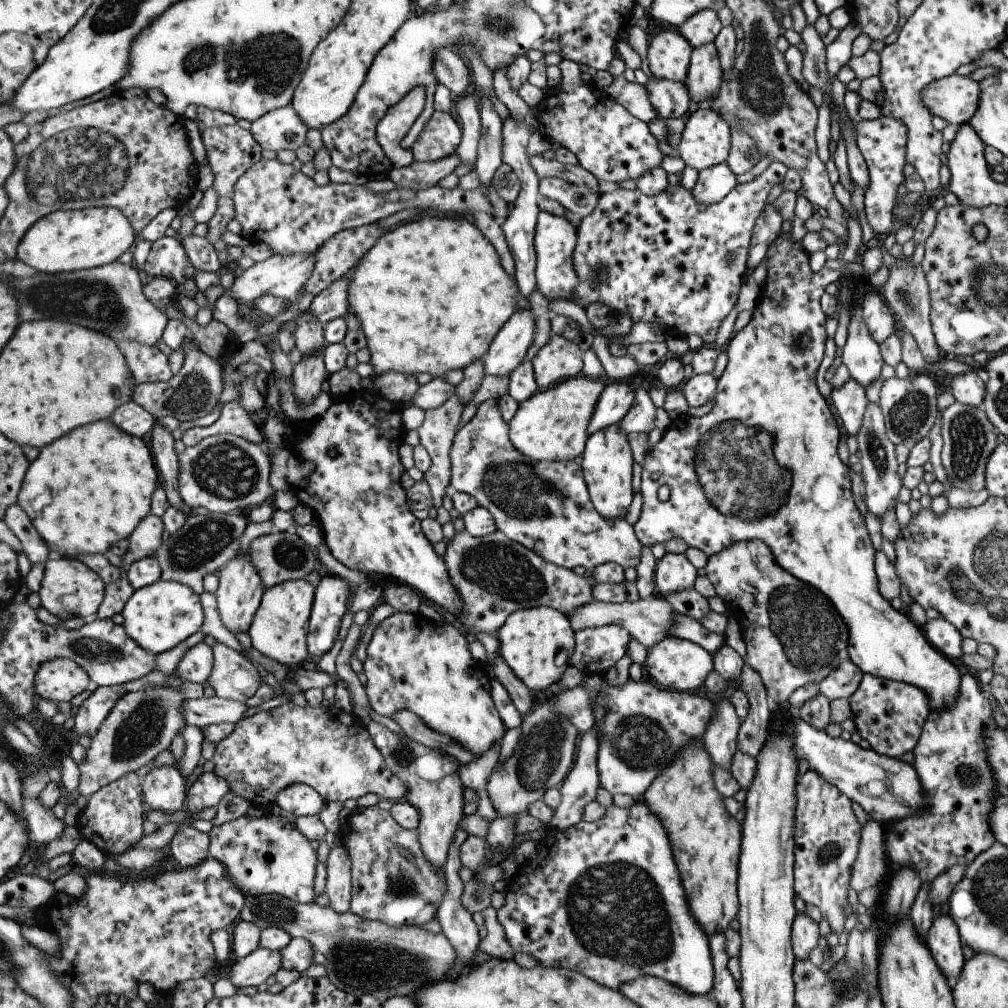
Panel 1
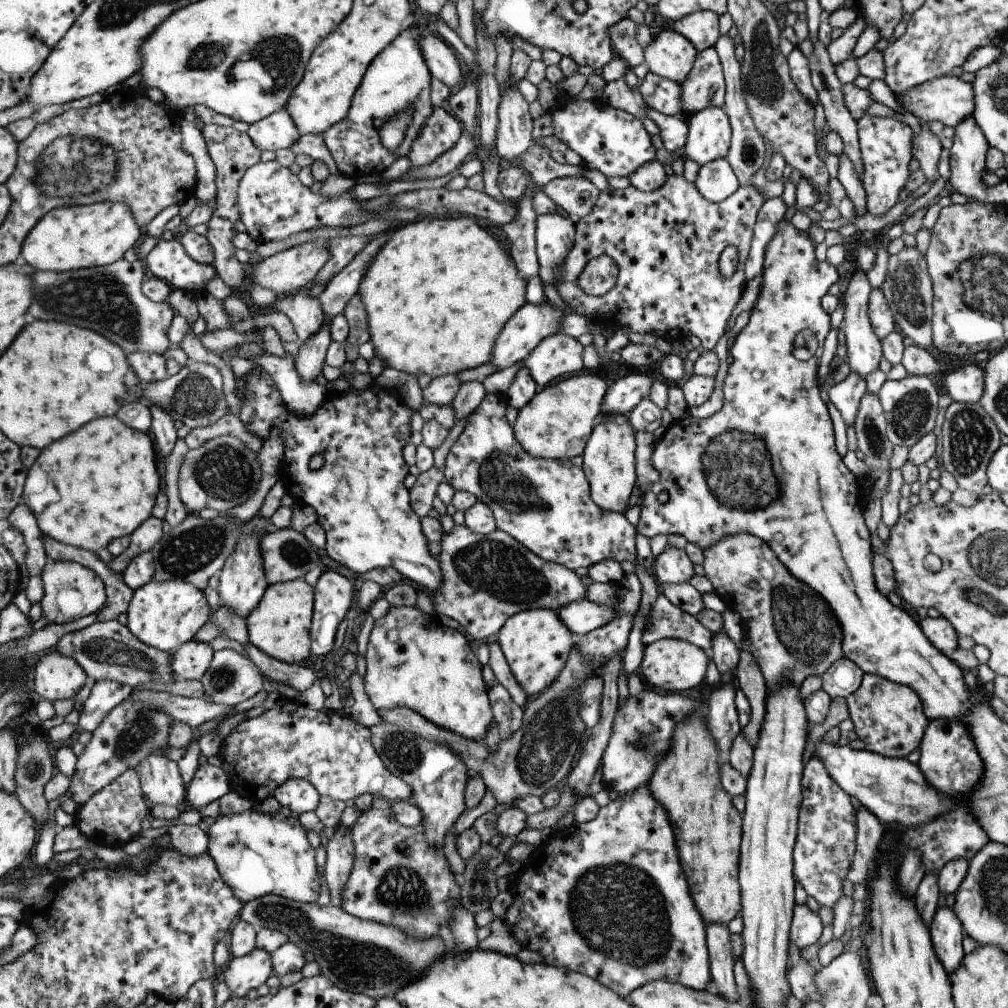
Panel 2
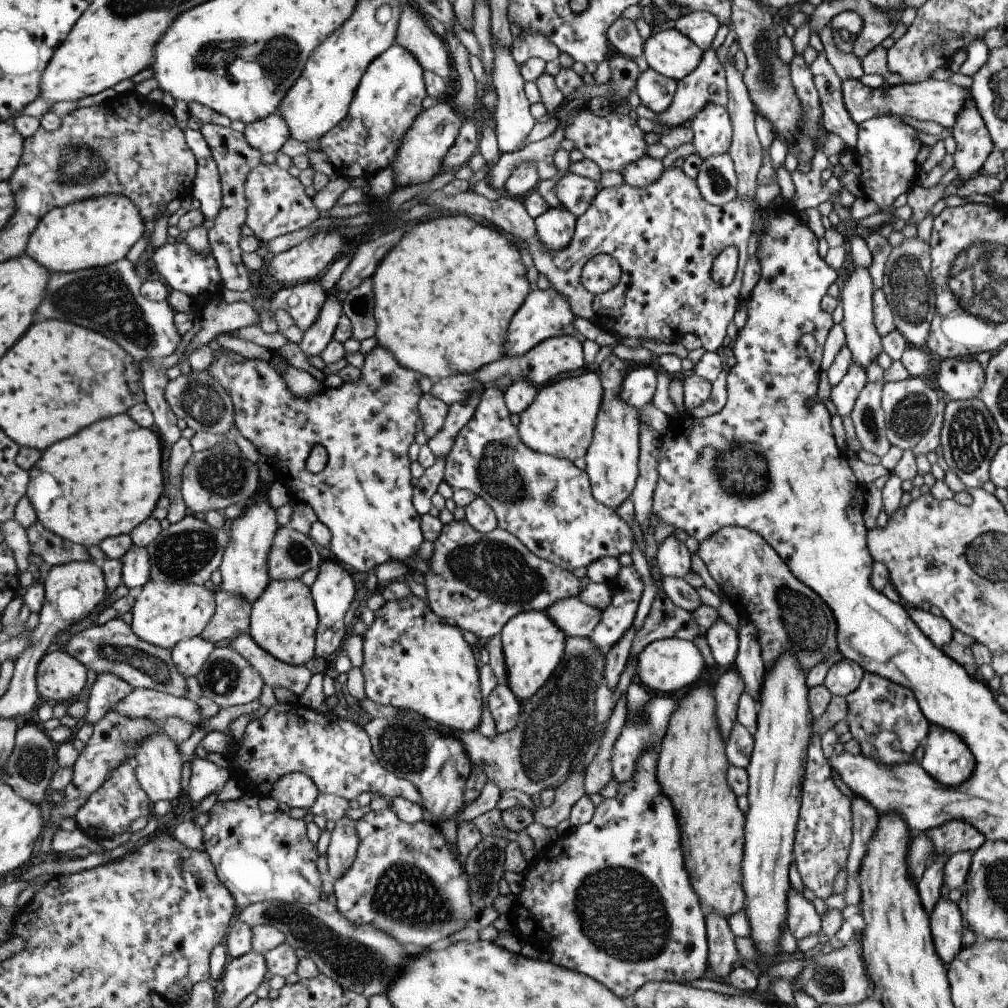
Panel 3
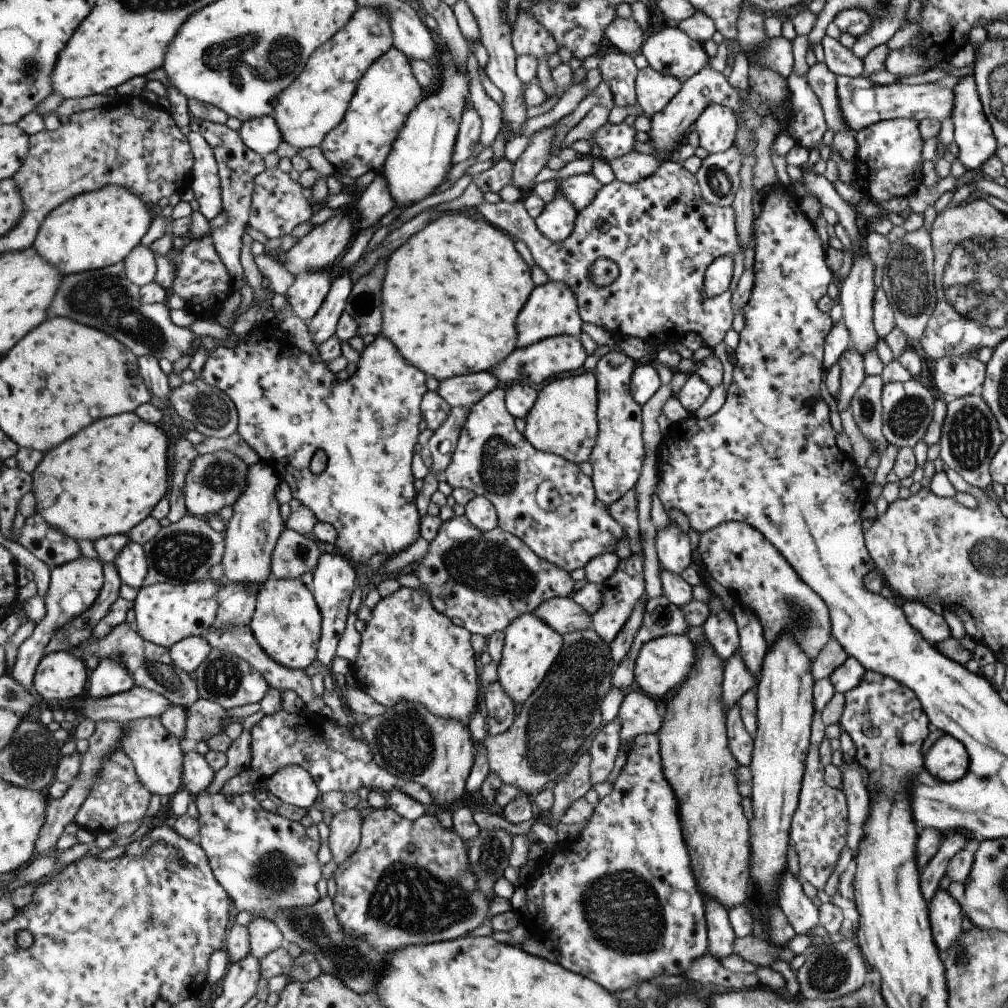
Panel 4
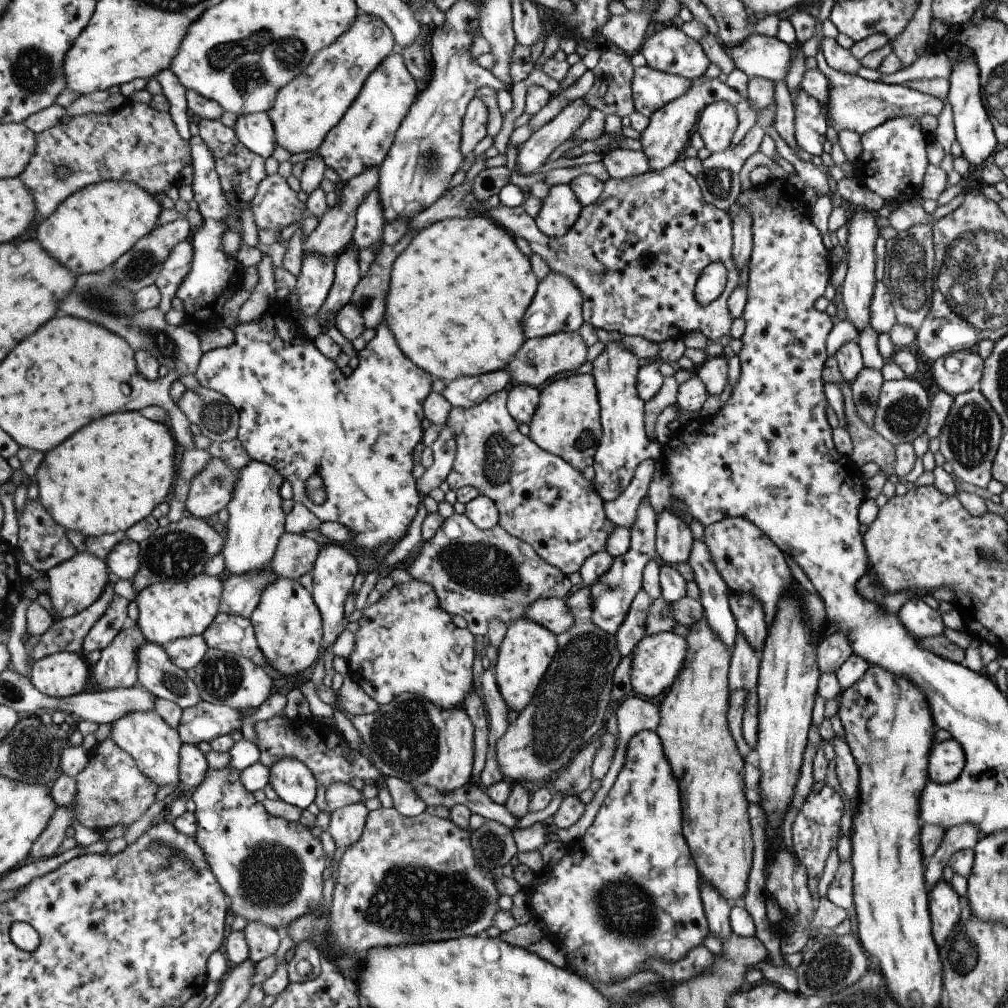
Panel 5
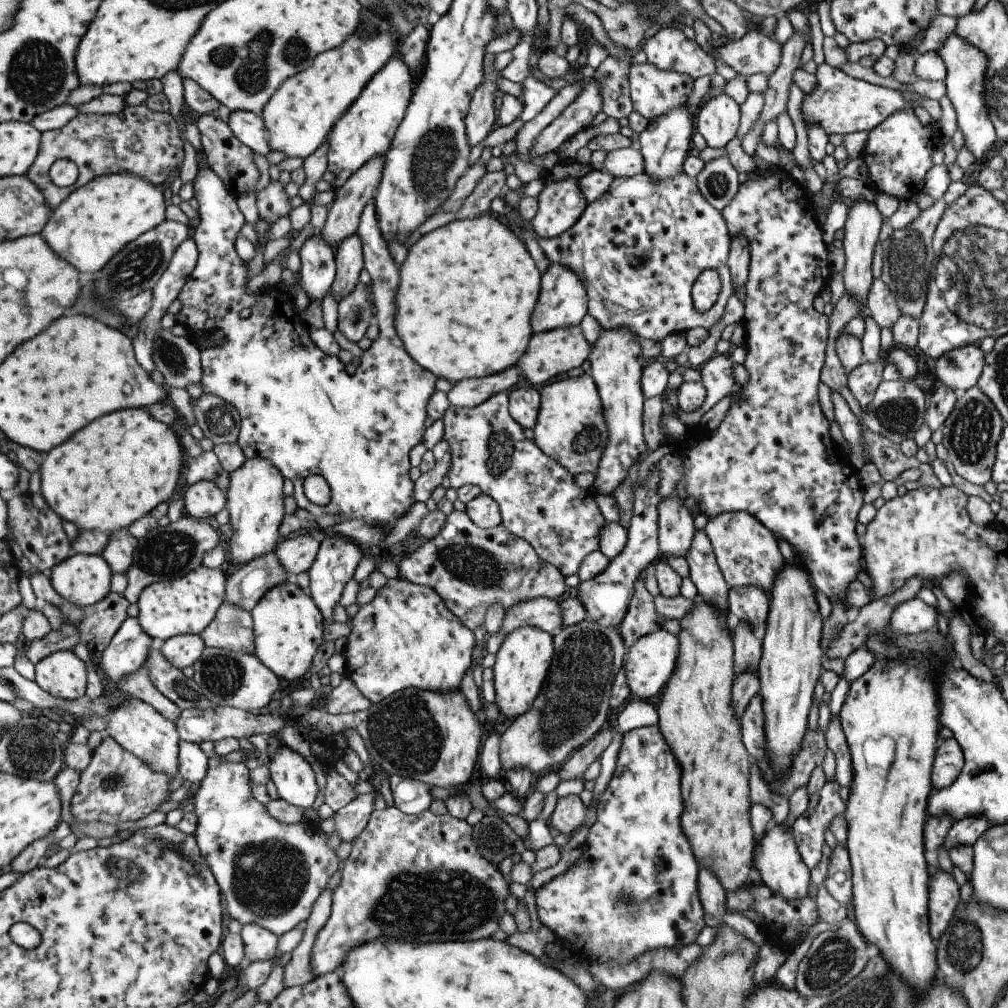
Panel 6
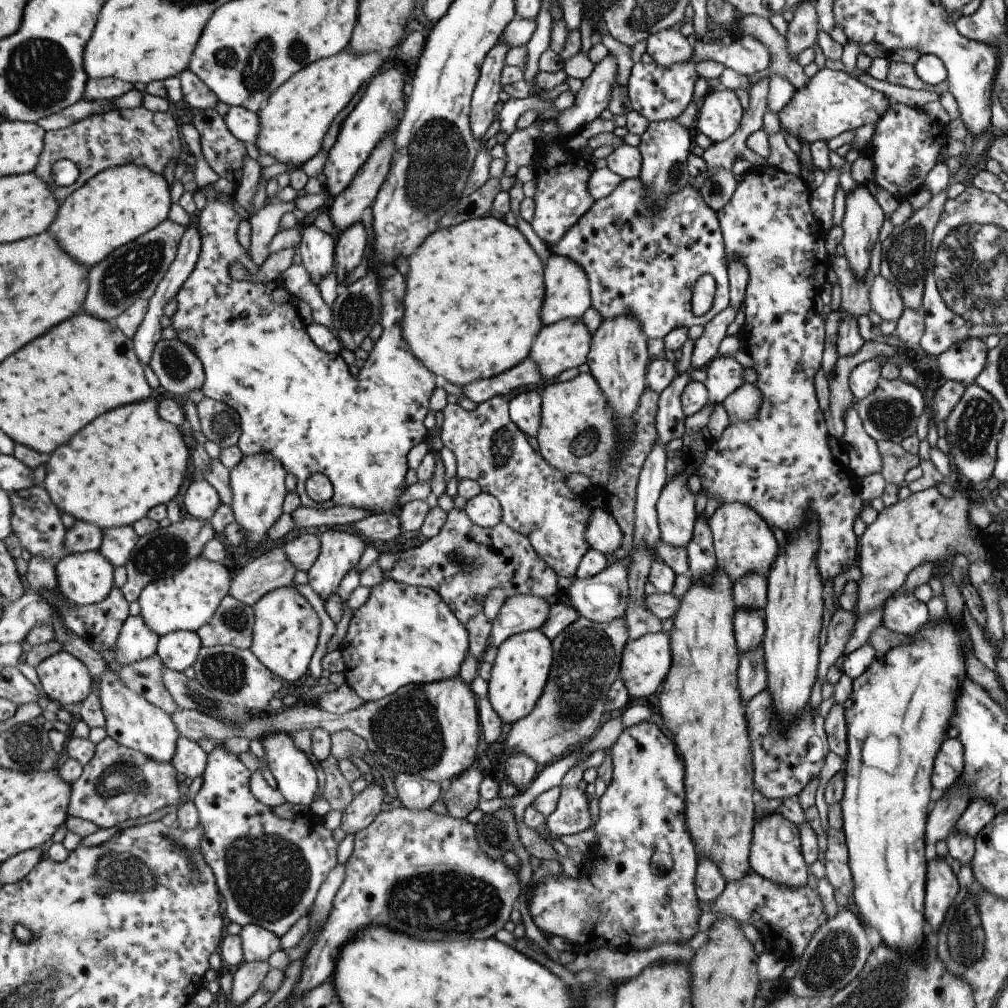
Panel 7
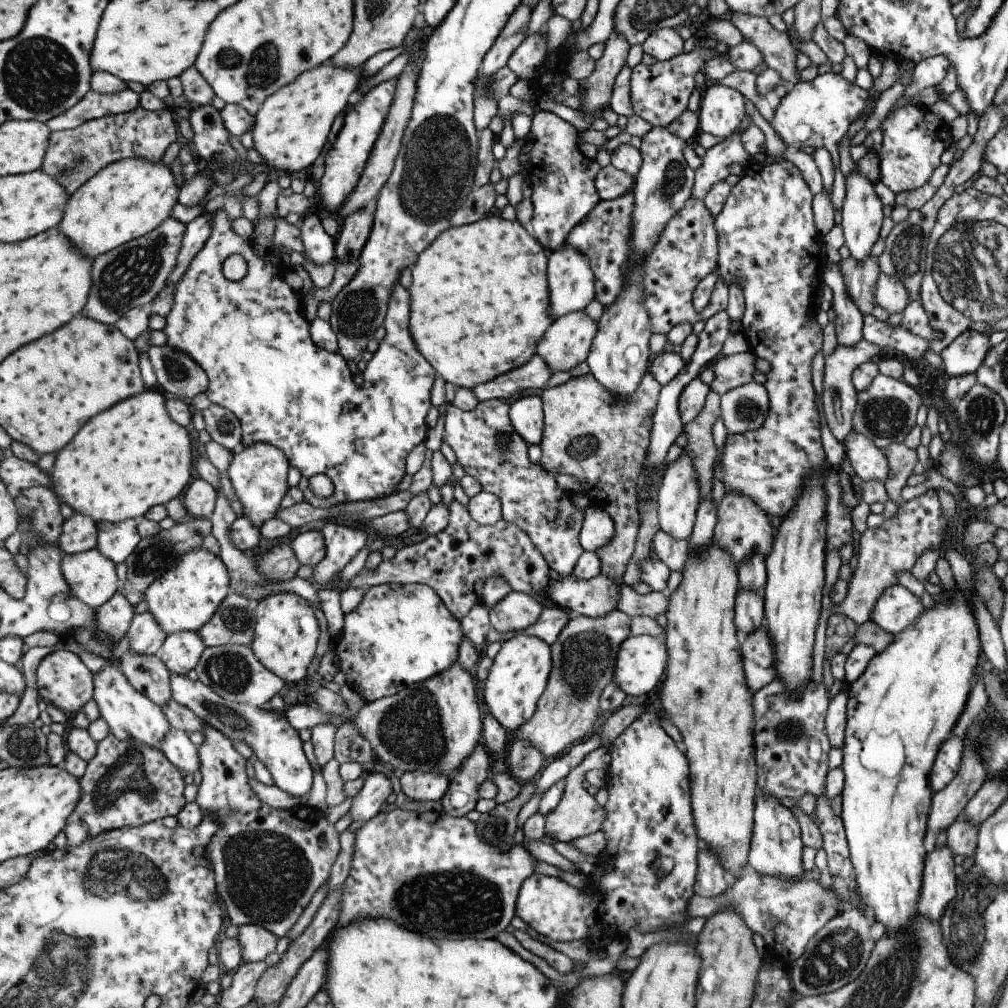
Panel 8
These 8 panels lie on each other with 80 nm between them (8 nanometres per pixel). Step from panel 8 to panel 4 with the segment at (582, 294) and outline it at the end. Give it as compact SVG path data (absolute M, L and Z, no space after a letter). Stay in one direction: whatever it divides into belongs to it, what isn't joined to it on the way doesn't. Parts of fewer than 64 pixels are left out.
M545 282L542 286L534 286L523 308L515 318L515 349L525 348L545 338L569 335L580 338L581 320L577 312L577 302L573 292L561 282Z

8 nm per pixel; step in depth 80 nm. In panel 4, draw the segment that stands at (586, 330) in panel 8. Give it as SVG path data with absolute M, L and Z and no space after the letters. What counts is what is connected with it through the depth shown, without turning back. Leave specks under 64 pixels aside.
M569 335L549 337L535 342L535 344L529 344L525 348L514 349L507 358L497 362L493 368L489 368L489 374L493 374L493 378L503 386L528 382L529 384L541 384L541 382L547 382L549 378L553 378L561 372L577 370L577 368L583 366L587 357L580 344L580 338Z

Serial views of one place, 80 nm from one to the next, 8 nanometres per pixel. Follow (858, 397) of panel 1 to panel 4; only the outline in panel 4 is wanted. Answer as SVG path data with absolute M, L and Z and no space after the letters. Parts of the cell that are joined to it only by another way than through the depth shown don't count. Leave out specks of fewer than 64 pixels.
M851 345L841 354L839 360L839 368L841 368L840 386L837 390L837 398L835 403L837 412L843 412L845 408L850 408L850 401L855 394L855 390L859 388L859 384L865 378L865 372L862 362L862 356L859 352L855 352Z

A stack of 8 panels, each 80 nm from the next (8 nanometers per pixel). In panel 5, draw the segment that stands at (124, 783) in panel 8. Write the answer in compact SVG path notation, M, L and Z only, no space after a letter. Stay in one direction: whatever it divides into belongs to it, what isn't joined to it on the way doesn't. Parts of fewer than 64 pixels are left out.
M112 738L96 745L92 751L87 769L79 774L77 781L76 819L83 827L93 829L93 831L96 832L115 826L115 824L129 826L133 824L133 822L137 822L137 820L157 802L157 792L159 792L159 786L157 786L149 776L145 776L145 774L141 772L133 756L128 754L123 748L120 748Z

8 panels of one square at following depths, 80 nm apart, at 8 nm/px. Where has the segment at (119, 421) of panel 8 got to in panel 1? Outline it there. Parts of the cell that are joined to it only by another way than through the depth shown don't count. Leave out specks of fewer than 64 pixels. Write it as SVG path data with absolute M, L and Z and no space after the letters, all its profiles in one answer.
M103 419L103 422L95 422L83 428L73 430L73 434L67 434L65 438L59 438L51 445L47 445L41 449L39 458L31 463L27 476L22 484L20 495L18 496L18 504L21 505L27 514L33 519L33 524L45 539L45 542L52 550L52 556L63 556L69 558L78 558L82 554L97 554L111 550L119 541L129 539L133 531L143 522L145 518L152 514L152 498L159 486L159 472L153 464L153 457L149 446L145 444L145 440L138 436L133 436L129 432L125 432L120 426L117 426L111 419Z

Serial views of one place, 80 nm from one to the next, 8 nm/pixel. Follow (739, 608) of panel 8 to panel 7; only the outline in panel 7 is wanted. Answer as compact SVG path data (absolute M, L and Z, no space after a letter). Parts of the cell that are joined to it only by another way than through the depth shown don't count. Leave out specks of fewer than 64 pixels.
M737 609L732 627L738 654L756 647L764 636L764 619L761 610Z

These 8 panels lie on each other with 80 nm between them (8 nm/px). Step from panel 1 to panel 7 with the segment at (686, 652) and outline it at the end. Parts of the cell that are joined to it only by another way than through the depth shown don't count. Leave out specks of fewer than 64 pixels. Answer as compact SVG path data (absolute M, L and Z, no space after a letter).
M647 633L624 644L618 670L619 680L623 683L631 701L645 701L664 681L672 661L668 633Z

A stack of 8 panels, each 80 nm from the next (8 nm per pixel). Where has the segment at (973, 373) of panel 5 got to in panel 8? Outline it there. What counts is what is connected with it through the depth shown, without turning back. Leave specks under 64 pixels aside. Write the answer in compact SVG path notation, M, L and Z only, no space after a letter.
M964 330L939 353L945 374L952 377L975 373L989 350L988 337L976 330Z

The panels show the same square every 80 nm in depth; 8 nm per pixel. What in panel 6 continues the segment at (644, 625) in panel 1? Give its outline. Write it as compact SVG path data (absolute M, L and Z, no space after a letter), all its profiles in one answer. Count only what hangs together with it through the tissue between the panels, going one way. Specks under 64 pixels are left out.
M535 597L516 602L504 610L496 633L488 635L484 652L495 654L507 633L521 627L535 627L554 637L561 630L560 610L557 600Z

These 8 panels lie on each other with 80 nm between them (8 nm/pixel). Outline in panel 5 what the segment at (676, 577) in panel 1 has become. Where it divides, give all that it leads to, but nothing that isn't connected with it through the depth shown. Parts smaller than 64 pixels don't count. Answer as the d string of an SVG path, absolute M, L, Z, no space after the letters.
M669 510L656 514L654 548L657 559L670 567L688 561L692 548L688 525Z

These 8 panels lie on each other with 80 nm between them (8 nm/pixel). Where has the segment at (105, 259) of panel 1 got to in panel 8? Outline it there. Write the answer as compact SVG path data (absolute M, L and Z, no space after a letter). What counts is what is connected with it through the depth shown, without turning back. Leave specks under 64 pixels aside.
M139 157L121 159L107 165L71 195L59 227L79 250L85 250L95 260L161 226L180 202L180 190L173 170L162 161Z

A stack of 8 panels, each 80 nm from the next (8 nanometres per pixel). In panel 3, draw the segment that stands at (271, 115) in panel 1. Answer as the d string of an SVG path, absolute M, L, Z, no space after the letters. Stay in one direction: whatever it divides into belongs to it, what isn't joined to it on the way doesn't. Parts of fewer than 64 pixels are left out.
M279 112L247 125L244 134L249 144L262 155L281 151L287 140L291 138L287 120Z

